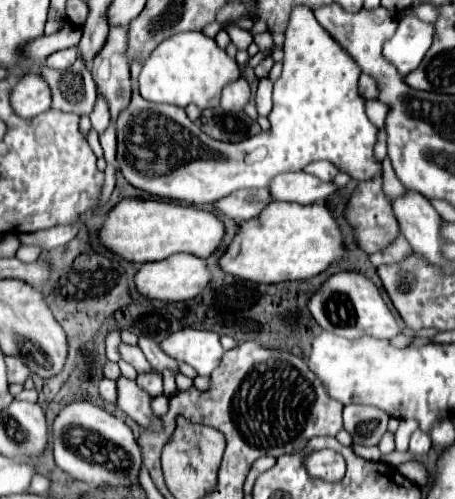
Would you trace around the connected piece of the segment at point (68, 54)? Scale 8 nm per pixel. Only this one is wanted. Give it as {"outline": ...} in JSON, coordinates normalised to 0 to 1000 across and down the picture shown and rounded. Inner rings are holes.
{"outline":[[[169,94],[138,98],[138,102],[116,106],[112,114],[99,118],[99,126],[112,130],[112,134],[121,134],[121,138],[147,138],[147,134],[156,134],[165,122],[169,122]]]}

